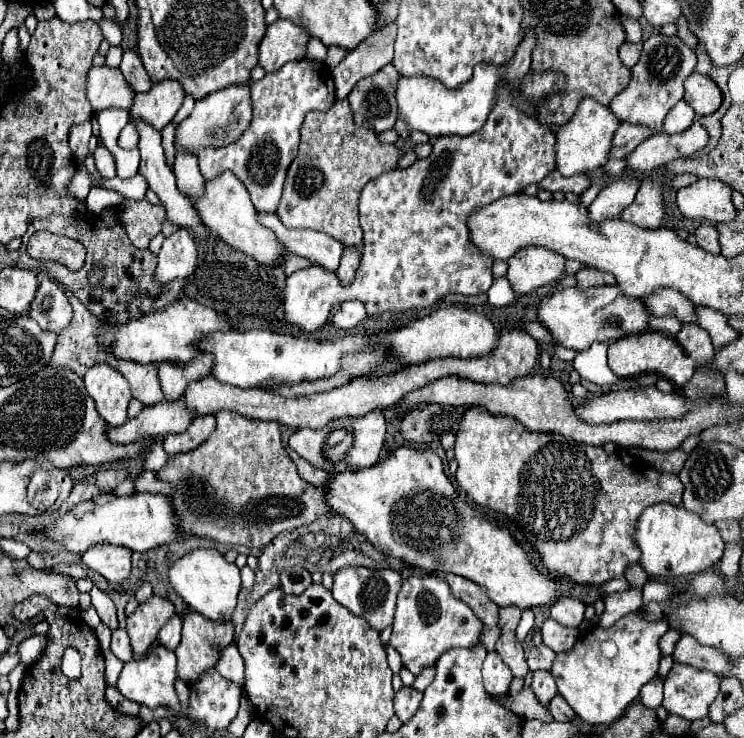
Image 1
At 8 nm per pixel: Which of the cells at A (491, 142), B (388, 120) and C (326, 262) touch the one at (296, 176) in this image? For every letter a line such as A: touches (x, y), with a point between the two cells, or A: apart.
A: touches (358, 202)
B: touches (362, 123)
C: touches (310, 229)

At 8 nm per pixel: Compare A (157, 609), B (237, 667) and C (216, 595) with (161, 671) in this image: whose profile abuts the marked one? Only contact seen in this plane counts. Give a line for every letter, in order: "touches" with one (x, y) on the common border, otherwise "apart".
A: touches (143, 654)
B: apart
C: apart

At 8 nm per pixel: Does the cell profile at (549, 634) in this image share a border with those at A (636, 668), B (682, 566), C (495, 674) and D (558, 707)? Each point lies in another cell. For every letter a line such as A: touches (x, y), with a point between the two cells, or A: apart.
A: touches (572, 647)
B: apart
C: apart
D: apart

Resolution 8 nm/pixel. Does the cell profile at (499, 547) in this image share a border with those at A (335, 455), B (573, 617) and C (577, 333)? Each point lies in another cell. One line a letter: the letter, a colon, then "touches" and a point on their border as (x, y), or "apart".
A: touches (357, 469)
B: touches (569, 596)
C: apart

